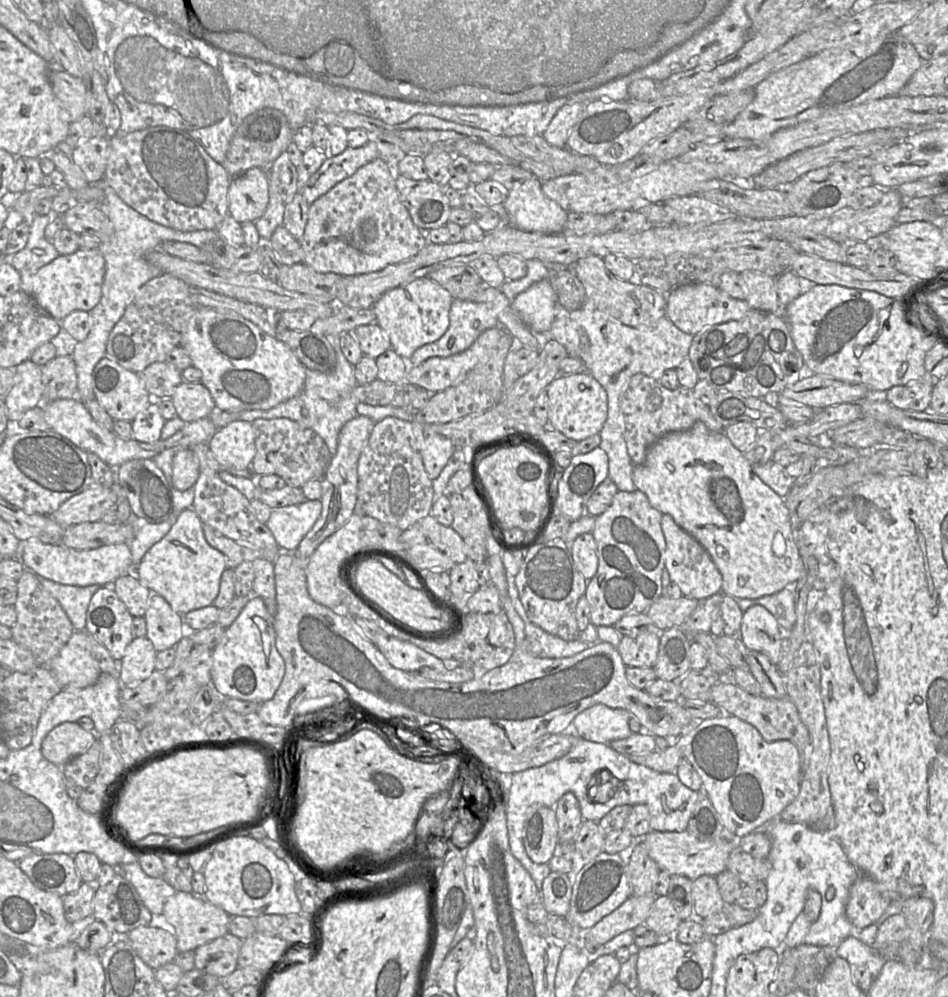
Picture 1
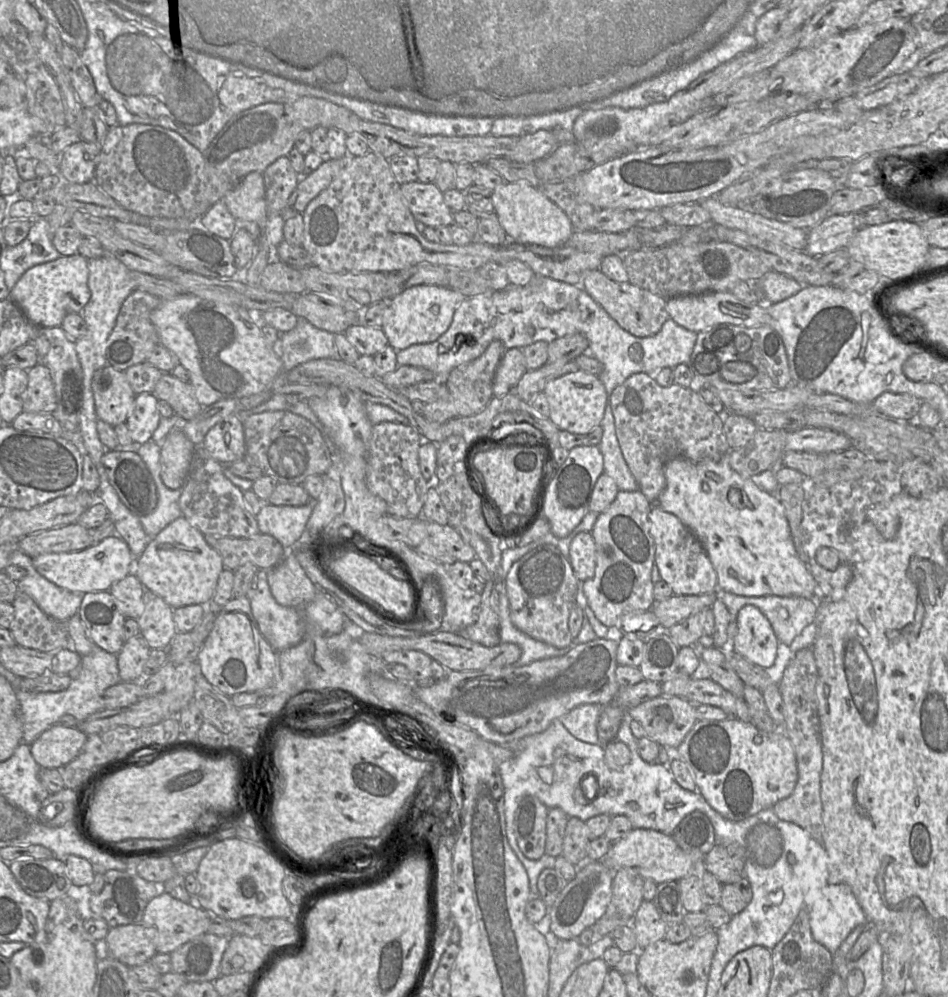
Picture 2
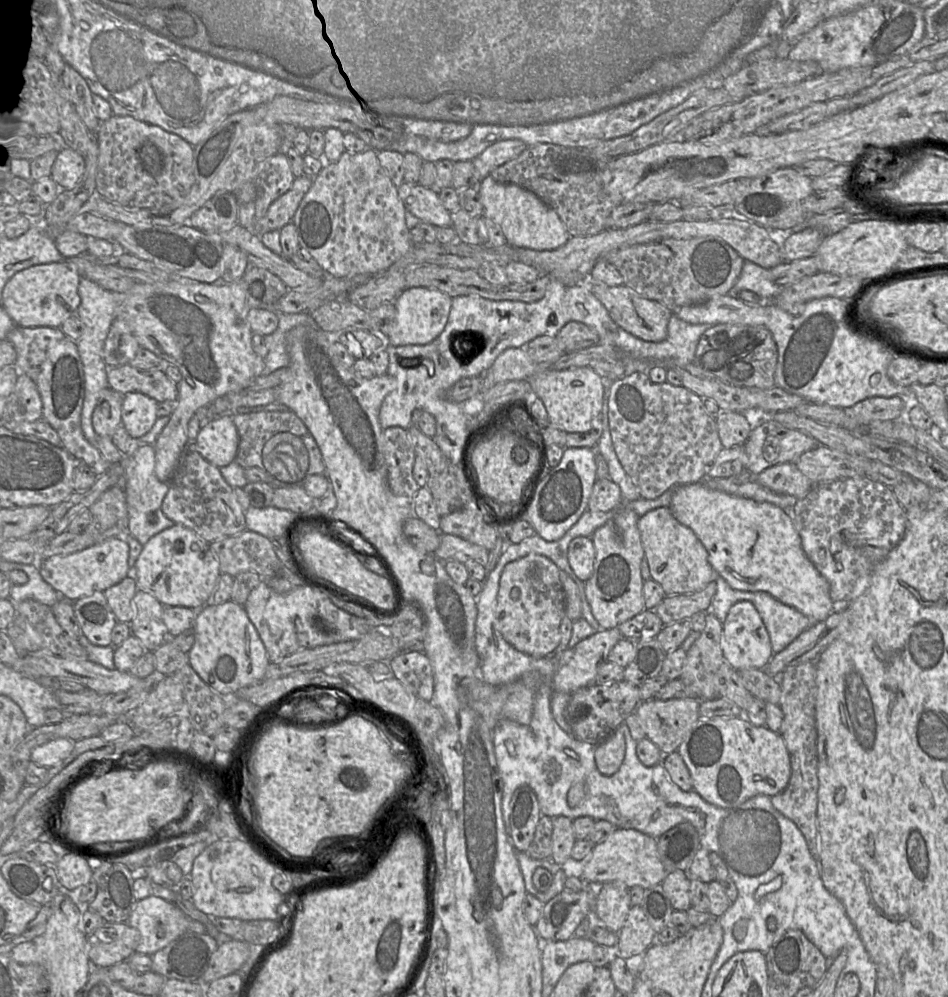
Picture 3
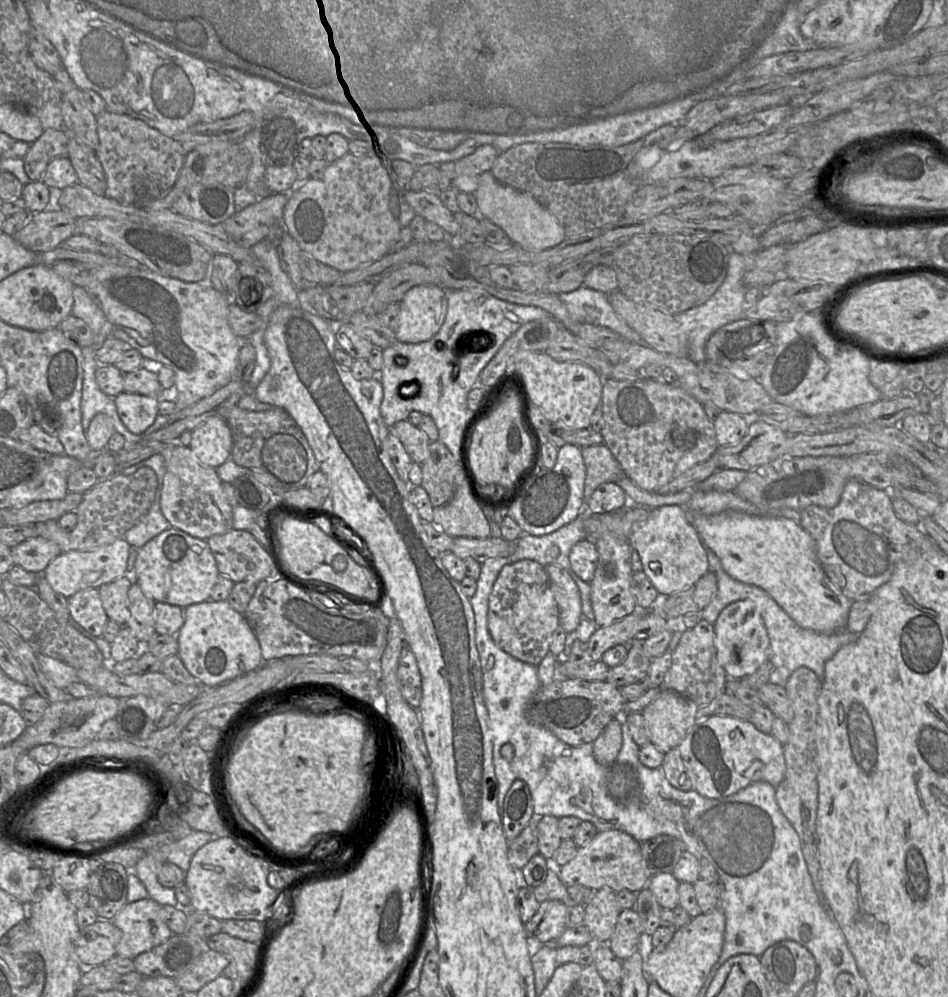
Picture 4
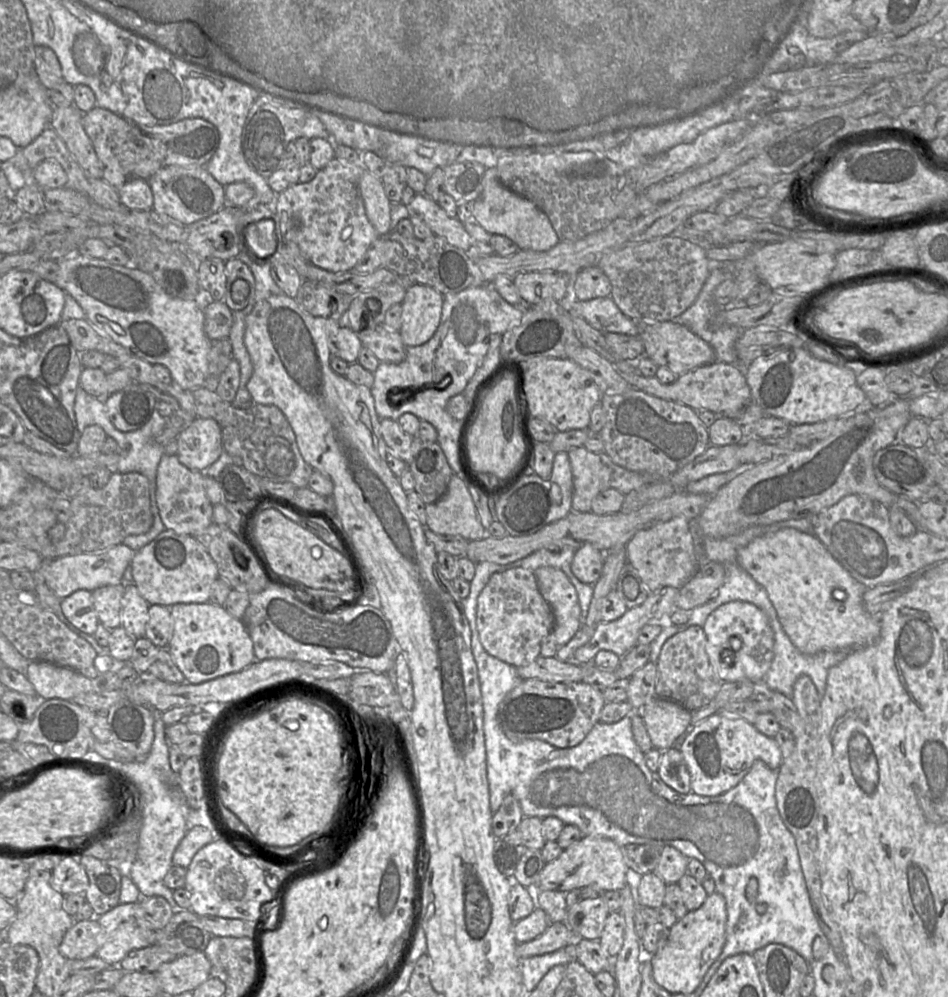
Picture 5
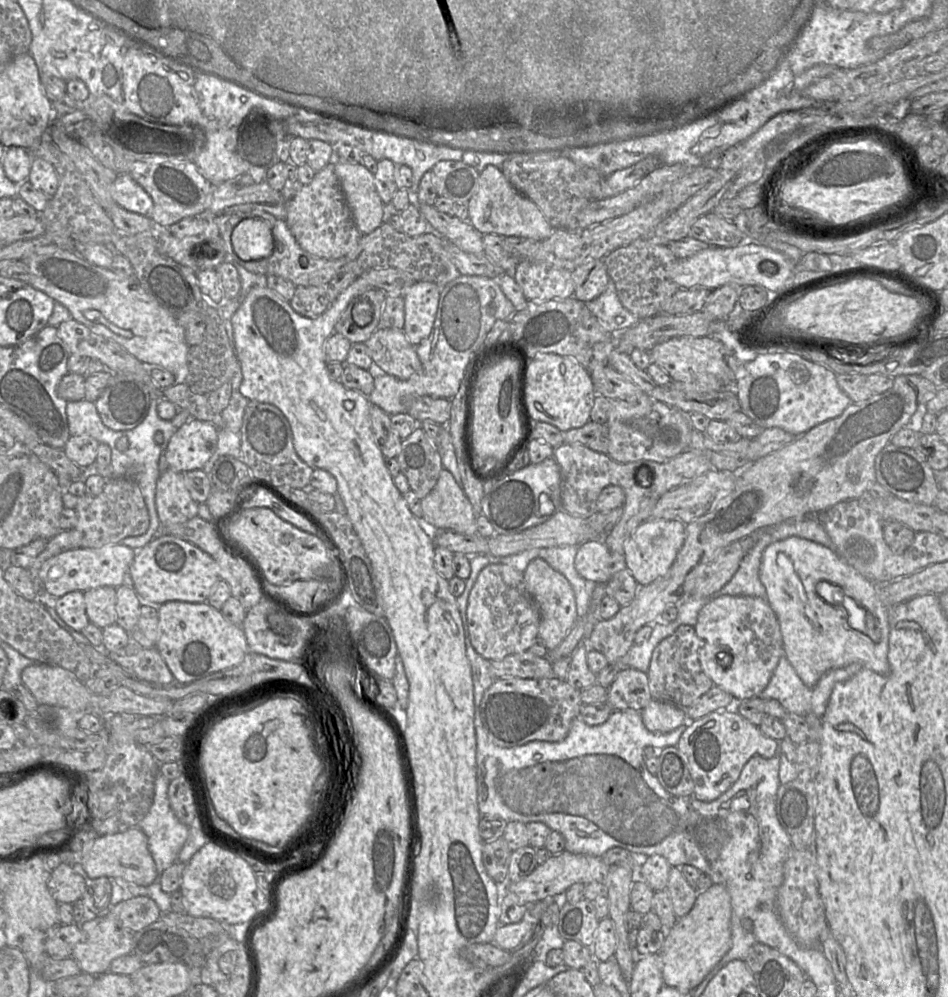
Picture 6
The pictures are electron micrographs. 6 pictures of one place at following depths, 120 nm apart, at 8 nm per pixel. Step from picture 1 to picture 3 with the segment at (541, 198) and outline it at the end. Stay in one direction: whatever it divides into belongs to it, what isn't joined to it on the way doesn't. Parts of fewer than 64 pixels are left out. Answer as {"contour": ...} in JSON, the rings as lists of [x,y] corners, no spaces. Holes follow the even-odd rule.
{"contour":[[[490,175],[479,182],[477,190],[483,213],[502,230],[508,245],[536,251],[556,250],[571,237],[558,214],[532,192],[515,184],[499,183]]]}

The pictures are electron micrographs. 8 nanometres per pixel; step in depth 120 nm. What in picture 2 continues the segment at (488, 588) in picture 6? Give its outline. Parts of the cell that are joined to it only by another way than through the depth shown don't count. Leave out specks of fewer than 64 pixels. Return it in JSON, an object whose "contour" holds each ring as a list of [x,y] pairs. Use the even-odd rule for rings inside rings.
{"contour":[[[551,544],[539,545],[516,561],[505,580],[510,605],[510,619],[514,626],[528,636],[556,648],[571,646],[568,626],[570,613],[577,605],[579,580],[571,563]]]}

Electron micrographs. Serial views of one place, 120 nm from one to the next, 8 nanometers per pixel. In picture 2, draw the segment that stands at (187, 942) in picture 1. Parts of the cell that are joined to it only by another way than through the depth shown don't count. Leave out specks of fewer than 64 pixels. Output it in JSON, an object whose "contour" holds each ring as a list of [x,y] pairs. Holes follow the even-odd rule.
{"contour":[[[163,893],[146,904],[141,923],[157,930],[156,952],[170,954],[207,933],[212,914]]]}

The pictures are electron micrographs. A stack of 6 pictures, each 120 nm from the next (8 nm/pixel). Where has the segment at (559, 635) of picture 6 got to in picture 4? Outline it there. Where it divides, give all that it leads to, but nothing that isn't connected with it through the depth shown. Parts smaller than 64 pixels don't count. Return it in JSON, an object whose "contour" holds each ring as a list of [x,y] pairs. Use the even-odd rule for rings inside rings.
{"contour":[[[544,566],[550,579],[550,587],[559,608],[559,625],[566,633],[574,631],[582,616],[579,588],[568,571],[561,566]]]}

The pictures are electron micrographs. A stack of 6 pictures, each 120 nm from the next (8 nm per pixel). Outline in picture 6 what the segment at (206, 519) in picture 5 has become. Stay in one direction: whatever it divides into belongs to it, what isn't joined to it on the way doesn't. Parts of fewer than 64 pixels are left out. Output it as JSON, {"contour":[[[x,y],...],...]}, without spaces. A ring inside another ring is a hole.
{"contour":[[[168,468],[157,480],[155,504],[162,524],[185,522],[198,515],[198,504],[184,483],[183,473]]]}

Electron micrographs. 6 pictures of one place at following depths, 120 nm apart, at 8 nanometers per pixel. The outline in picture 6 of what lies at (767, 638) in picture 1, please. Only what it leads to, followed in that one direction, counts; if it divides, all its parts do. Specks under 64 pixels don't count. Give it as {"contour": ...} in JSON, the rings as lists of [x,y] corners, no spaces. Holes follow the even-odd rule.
{"contour":[[[719,596],[699,611],[694,628],[700,640],[701,667],[715,686],[731,694],[736,701],[759,696],[784,655],[779,623],[767,600],[753,596]]]}

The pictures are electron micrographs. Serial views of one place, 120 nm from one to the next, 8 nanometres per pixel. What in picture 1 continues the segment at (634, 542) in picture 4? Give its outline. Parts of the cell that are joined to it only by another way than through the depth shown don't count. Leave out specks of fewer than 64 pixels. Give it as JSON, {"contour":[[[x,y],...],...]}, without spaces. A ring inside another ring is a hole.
{"contour":[[[669,514],[662,515],[661,527],[666,541],[665,568],[683,596],[700,601],[722,593],[722,575],[702,545],[678,526]]]}

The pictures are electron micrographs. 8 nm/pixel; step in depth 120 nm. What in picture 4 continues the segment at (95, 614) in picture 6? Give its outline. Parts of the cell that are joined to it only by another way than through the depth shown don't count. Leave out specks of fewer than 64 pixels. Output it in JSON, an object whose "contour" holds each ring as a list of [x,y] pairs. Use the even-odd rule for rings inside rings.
{"contour":[[[122,576],[98,588],[108,618],[122,627],[126,626],[131,615],[128,607],[128,590],[130,586],[131,582],[128,577]]]}

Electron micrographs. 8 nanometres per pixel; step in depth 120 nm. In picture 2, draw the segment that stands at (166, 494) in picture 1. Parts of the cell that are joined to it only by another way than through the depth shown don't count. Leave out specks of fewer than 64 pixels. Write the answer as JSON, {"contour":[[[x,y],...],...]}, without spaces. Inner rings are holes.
{"contour":[[[106,451],[101,463],[109,483],[132,513],[140,517],[154,511],[158,504],[156,483],[136,452]]]}

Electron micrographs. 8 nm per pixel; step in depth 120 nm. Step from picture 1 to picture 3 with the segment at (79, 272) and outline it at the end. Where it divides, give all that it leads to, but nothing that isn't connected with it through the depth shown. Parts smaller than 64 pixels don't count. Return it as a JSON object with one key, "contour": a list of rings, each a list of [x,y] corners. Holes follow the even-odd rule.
{"contour":[[[67,259],[34,265],[8,280],[2,291],[1,305],[16,326],[60,328],[66,319],[77,313],[81,303],[78,294],[80,279],[77,266]]]}

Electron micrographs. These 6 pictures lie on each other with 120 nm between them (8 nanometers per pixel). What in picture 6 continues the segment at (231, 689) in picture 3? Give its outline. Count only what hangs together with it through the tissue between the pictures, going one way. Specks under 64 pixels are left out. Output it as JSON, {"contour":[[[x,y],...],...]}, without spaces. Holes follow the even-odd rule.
{"contour":[[[167,601],[158,607],[159,639],[156,648],[176,681],[190,683],[240,664],[248,652],[241,625],[228,621],[208,602]]]}

